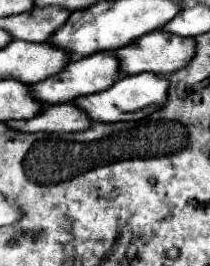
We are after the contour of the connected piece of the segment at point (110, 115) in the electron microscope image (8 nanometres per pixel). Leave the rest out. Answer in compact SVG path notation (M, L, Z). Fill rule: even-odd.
M130 75L118 79L118 85L110 87L110 91L102 91L98 95L88 95L86 99L76 99L74 103L86 111L92 121L116 123L116 121L140 121L148 117L152 111L164 107L168 99L170 81L158 75Z

